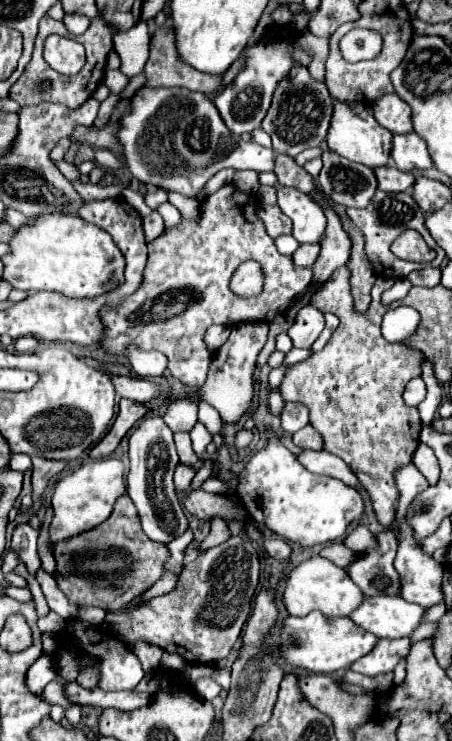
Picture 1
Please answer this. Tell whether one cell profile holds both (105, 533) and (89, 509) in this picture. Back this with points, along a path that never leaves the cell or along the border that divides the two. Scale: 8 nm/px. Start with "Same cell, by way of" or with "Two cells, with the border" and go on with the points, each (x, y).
Two cells, with the border (54, 552), (59, 541), (84, 534), (84, 532), (89, 532), (100, 526), (101, 523), (104, 523), (112, 514), (118, 498), (127, 493)

